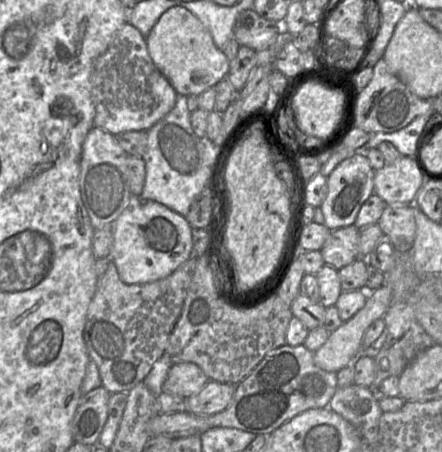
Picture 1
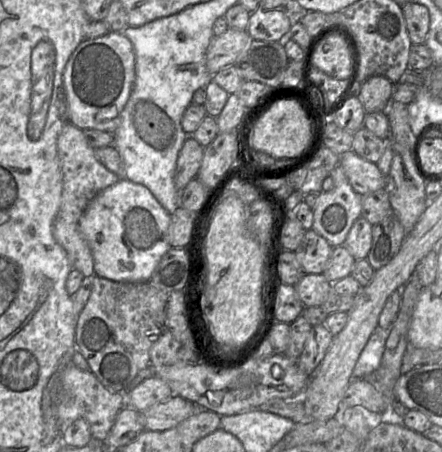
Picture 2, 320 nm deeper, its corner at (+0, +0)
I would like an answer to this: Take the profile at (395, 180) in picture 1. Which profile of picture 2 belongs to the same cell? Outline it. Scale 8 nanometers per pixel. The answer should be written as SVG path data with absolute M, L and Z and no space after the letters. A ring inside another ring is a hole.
M352 150L340 155L339 166L352 188L361 196L386 187L387 178L377 164L363 159Z

